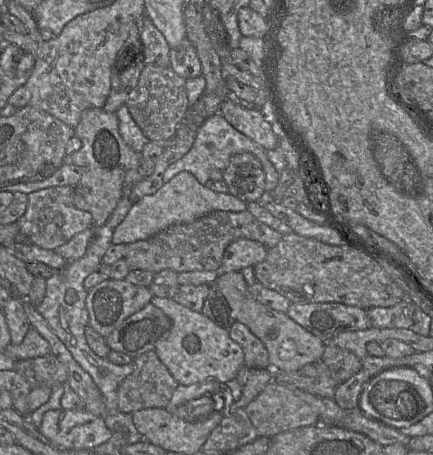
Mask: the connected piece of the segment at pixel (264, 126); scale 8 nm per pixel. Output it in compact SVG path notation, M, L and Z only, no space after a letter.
M228 97L221 103L219 112L235 129L251 138L265 150L275 149L279 145L280 138L274 131L272 124L266 120L265 113L254 103Z

